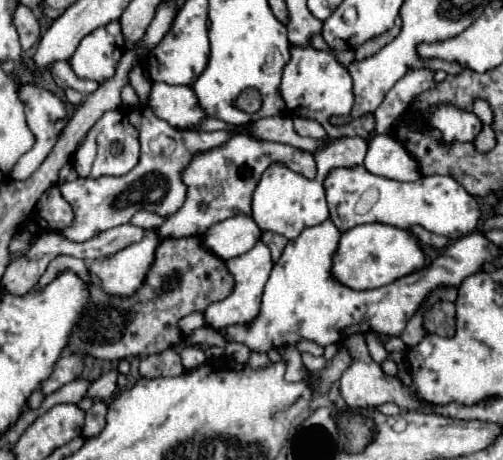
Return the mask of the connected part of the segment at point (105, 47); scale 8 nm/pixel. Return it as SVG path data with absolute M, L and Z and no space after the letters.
M110 22L90 32L76 48L74 56L68 60L74 74L82 80L104 82L114 76L116 66L126 48L120 22Z

